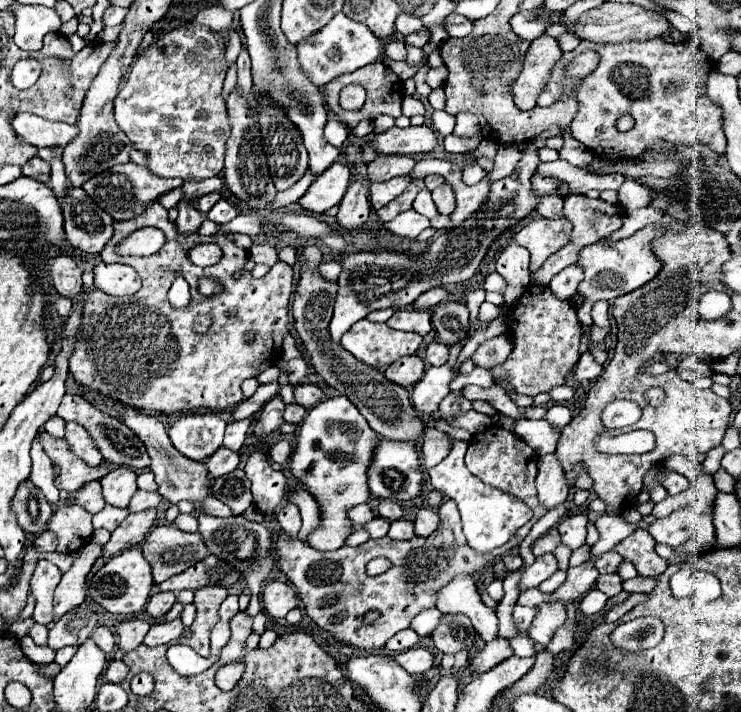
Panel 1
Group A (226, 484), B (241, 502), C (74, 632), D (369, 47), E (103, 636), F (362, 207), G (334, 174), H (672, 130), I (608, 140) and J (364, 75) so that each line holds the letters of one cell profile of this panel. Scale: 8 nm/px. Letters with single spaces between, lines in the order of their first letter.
A B
C
D
E
F
G
H I
J

